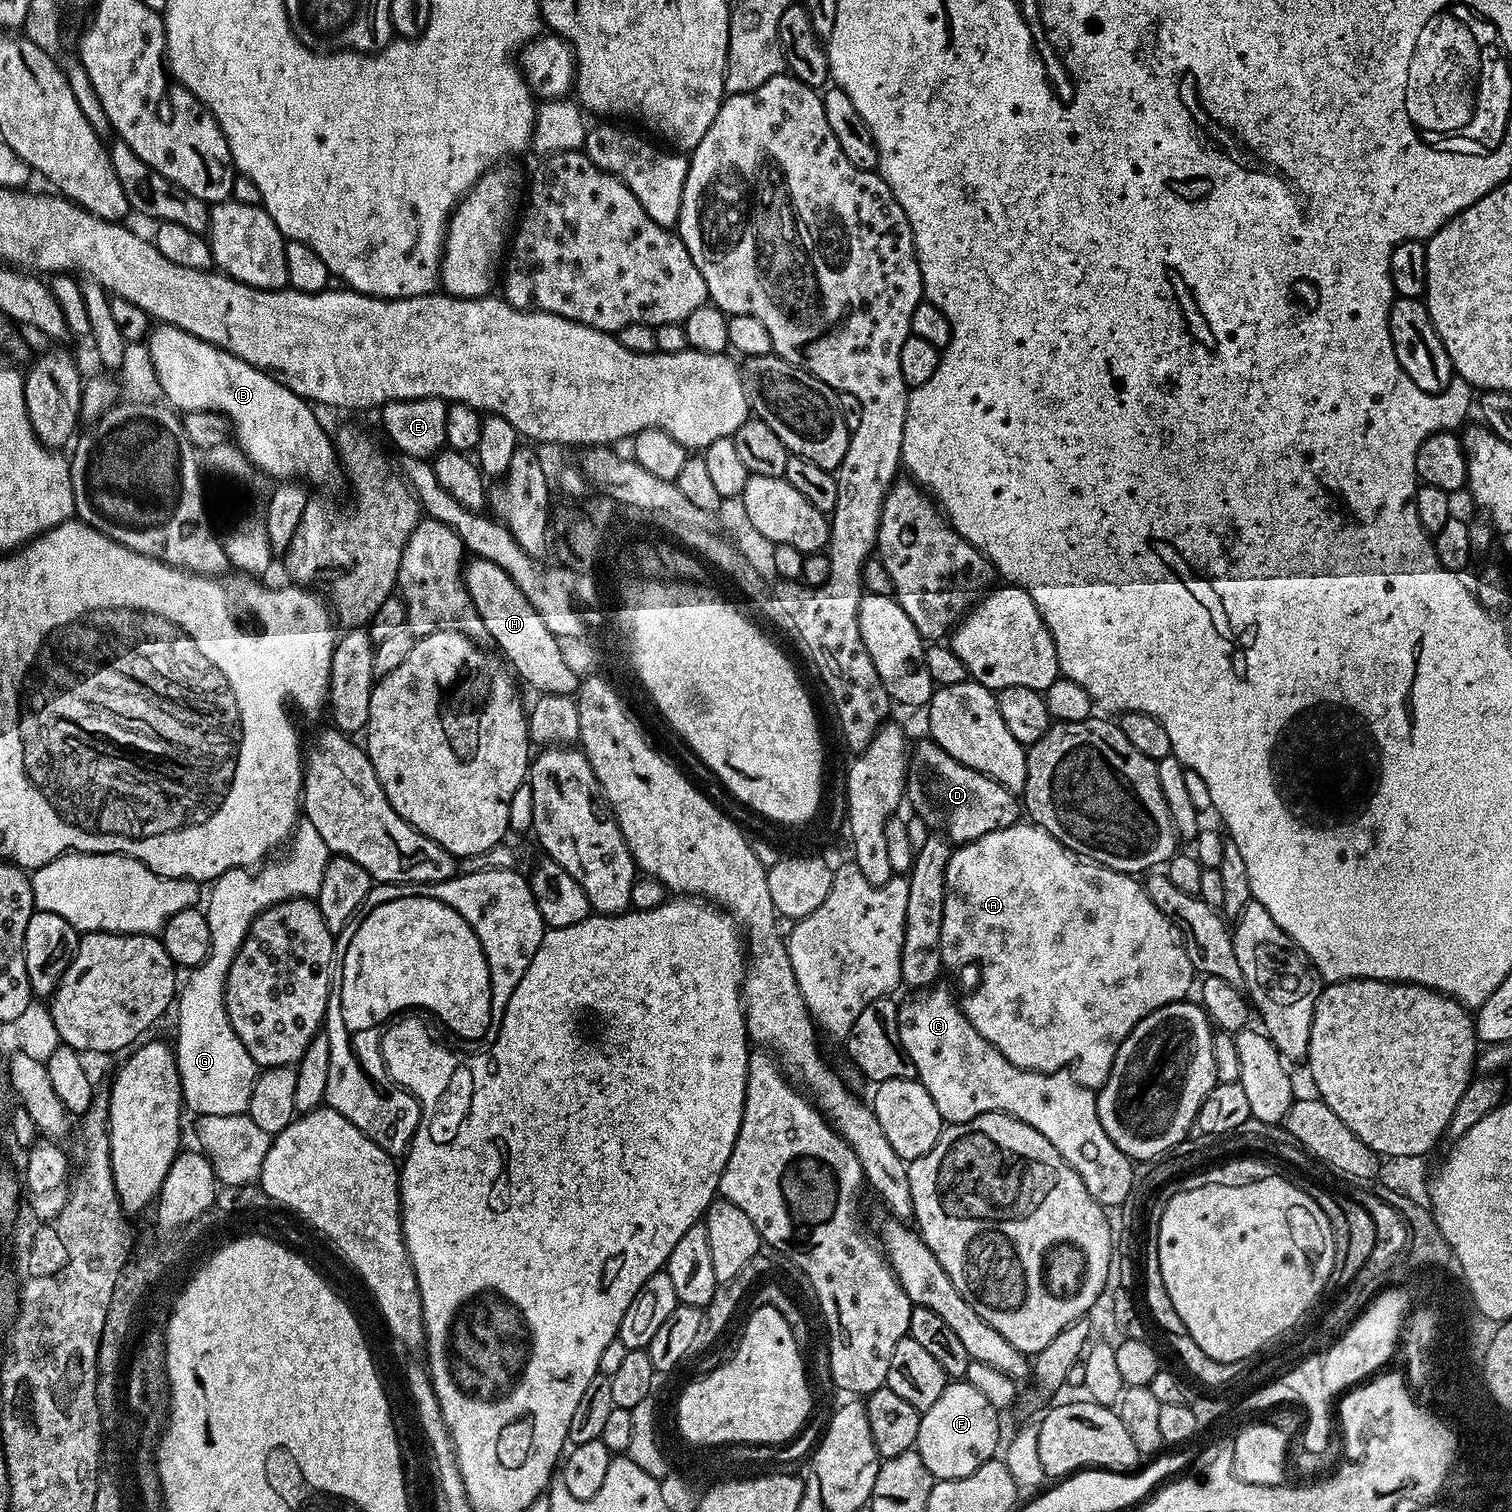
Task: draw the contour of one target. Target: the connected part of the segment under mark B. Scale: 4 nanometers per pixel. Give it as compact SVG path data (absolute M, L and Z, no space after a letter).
M157 323L146 337L146 345L151 366L155 372L155 383L160 383L160 388L164 391L163 399L181 413L202 410L220 412L224 415L230 422L235 443L253 469L261 468L266 475L276 476L277 481L297 480L307 482L309 485L328 484L335 476L341 475L342 469L336 455L333 437L320 425L315 412L317 409L303 396L294 394L294 390L278 382L275 376L269 376L261 368L255 368L242 358L186 330L175 328L173 324Z

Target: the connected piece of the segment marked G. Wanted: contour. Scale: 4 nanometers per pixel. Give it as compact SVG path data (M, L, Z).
M303 818L297 819L287 848L288 853L281 860L273 859L255 870L231 868L211 881L208 908L203 909L210 926L210 950L203 962L185 975L188 976L185 980L183 977L174 1004L174 1051L180 1092L184 1095L183 1107L196 1112L197 1117L248 1111L250 1090L254 1090L258 1065L254 1058L250 1058L246 1046L242 1046L238 1034L234 1034L234 1026L230 1026L230 1018L226 1014L224 991L230 962L234 962L256 916L283 900L316 897L330 859L326 842L322 842L318 829Z

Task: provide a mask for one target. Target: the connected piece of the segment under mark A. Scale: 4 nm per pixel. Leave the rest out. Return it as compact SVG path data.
M1017 822L1017 823L1015 823L1015 824L1012 824L1012 825L1010 825L1010 826L1009 826L1009 827L1004 827L1004 828L1003 828L1003 829L1002 829L1002 830L996 830L996 831L991 831L991 832L990 832L990 834L984 834L984 835L983 835L983 836L982 836L982 838L980 838L980 839L974 839L974 840L972 840L972 841L971 841L971 842L970 842L970 843L968 843L968 844L964 844L964 845L959 845L959 846L958 846L958 847L957 847L957 848L956 848L956 849L955 849L955 850L954 850L954 851L953 851L953 854L952 854L952 856L951 856L951 860L950 860L950 862L949 862L949 863L948 863L948 864L947 864L947 874L946 874L946 878L947 878L947 888L948 888L948 890L947 890L947 896L946 896L946 907L945 907L945 909L944 909L944 911L943 911L943 930L942 930L942 942L941 942L941 943L940 943L940 953L941 953L941 963L942 963L942 964L943 964L943 965L944 965L944 966L945 966L945 967L948 967L948 966L950 966L950 967L952 967L952 968L958 968L958 967L960 967L960 966L962 966L962 965L964 965L964 964L970 964L970 963L972 963L972 962L973 962L973 961L974 961L974 960L976 960L976 961L977 961L977 962L978 962L978 963L980 963L980 985L978 985L978 986L977 986L977 988L976 988L976 989L974 989L974 990L973 990L973 992L972 992L972 996L968 996L968 997L966 997L966 998L965 998L965 1000L962 1000L962 1007L963 1007L963 1010L964 1010L964 1013L965 1013L965 1014L966 1014L966 1018L967 1018L967 1019L968 1019L968 1021L969 1021L969 1022L970 1022L970 1026L974 1026L974 1030L978 1030L978 1031L979 1031L979 1032L980 1032L980 1033L981 1033L981 1034L982 1034L982 1038L986 1038L986 1042L990 1042L990 1043L991 1043L991 1044L993 1044L993 1046L995 1046L995 1048L996 1048L996 1049L997 1049L997 1050L998 1050L998 1051L1000 1051L1000 1052L1001 1052L1001 1054L1003 1054L1003 1056L1004 1056L1004 1057L1006 1057L1006 1059L1008 1059L1008 1060L1009 1060L1009 1061L1010 1061L1010 1062L1014 1062L1014 1066L1018 1066L1018 1067L1019 1067L1019 1068L1028 1068L1028 1069L1030 1069L1030 1070L1031 1070L1031 1072L1059 1072L1059 1071L1061 1071L1061 1070L1070 1070L1070 1071L1071 1071L1071 1073L1072 1073L1072 1076L1073 1076L1073 1077L1074 1077L1074 1079L1075 1079L1075 1080L1076 1080L1076 1081L1077 1081L1077 1082L1078 1082L1078 1083L1080 1083L1080 1084L1081 1084L1081 1085L1082 1085L1082 1086L1086 1086L1086 1087L1087 1087L1087 1088L1090 1088L1090 1089L1093 1089L1093 1090L1098 1090L1098 1089L1099 1089L1099 1088L1101 1088L1101 1087L1102 1087L1102 1085L1104 1085L1104 1083L1105 1083L1105 1082L1106 1082L1106 1078L1107 1078L1107 1077L1108 1077L1108 1075L1109 1075L1109 1074L1110 1074L1110 1070L1111 1070L1111 1069L1112 1069L1112 1067L1113 1067L1113 1066L1114 1066L1114 1058L1115 1058L1115 1057L1116 1057L1116 1055L1117 1055L1117 1054L1118 1054L1118 1050L1119 1050L1119 1049L1120 1049L1120 1047L1121 1047L1121 1046L1122 1046L1122 1042L1126 1042L1126 1038L1127 1038L1127 1037L1128 1037L1128 1035L1129 1035L1129 1034L1130 1034L1130 1030L1134 1030L1134 1026L1138 1026L1138 1022L1142 1022L1142 1018L1146 1018L1146 1017L1147 1017L1147 1016L1148 1016L1148 1015L1149 1015L1149 1014L1150 1014L1150 1013L1152 1013L1152 1012L1156 1012L1156 1011L1158 1011L1158 1010L1159 1010L1159 1008L1161 1008L1161 1007L1162 1007L1162 1006L1166 1006L1166 1005L1167 1005L1167 1004L1176 1004L1176 1003L1177 1003L1177 1002L1178 1002L1178 1001L1179 1001L1179 1000L1183 1000L1183 999L1185 999L1185 997L1187 997L1187 996L1188 996L1188 995L1189 995L1189 994L1188 994L1188 993L1187 993L1187 992L1188 992L1188 991L1190 991L1190 990L1191 990L1191 988L1192 988L1192 991L1193 991L1193 988L1194 988L1194 980L1193 980L1193 984L1192 984L1192 976L1193 976L1193 977L1194 977L1194 969L1193 969L1193 966L1192 966L1192 963L1191 963L1191 962L1190 962L1190 958L1189 958L1189 957L1188 957L1188 955L1187 955L1187 954L1186 954L1186 950L1185 950L1185 949L1184 949L1184 939L1182 939L1182 937L1180 937L1180 932L1179 932L1179 930L1178 930L1178 929L1177 929L1177 928L1176 928L1176 927L1175 927L1175 926L1173 926L1173 924L1172 924L1172 923L1171 923L1171 922L1170 922L1170 918L1166 918L1166 914L1162 914L1162 910L1158 910L1158 906L1154 906L1154 902L1150 902L1150 894L1146 894L1146 890L1145 890L1145 889L1144 889L1144 885L1143 885L1143 883L1141 883L1141 881L1140 881L1140 880L1139 880L1139 879L1138 879L1138 878L1137 878L1137 877L1134 877L1134 876L1133 876L1133 875L1132 875L1132 874L1131 874L1131 873L1126 873L1126 872L1120 872L1120 871L1116 871L1116 870L1110 870L1110 869L1109 869L1109 868L1108 868L1108 867L1102 867L1102 865L1100 865L1100 864L1095 864L1095 863L1093 863L1093 862L1092 862L1092 861L1086 861L1086 860L1084 860L1084 859L1082 859L1082 858L1081 858L1081 857L1078 857L1078 856L1076 856L1076 854L1075 854L1075 853L1072 853L1072 852L1071 852L1071 850L1070 850L1070 849L1069 849L1069 848L1068 848L1068 847L1064 847L1064 846L1062 846L1062 844L1061 844L1061 843L1060 843L1060 842L1058 842L1058 840L1057 840L1057 839L1056 839L1056 838L1054 838L1054 837L1053 837L1053 836L1052 836L1052 835L1050 835L1050 833L1049 833L1049 832L1048 832L1048 831L1046 831L1046 830L1045 830L1045 829L1044 829L1044 828L1040 828L1040 827L1038 827L1038 826L1037 826L1037 825L1036 825L1036 824L1034 824L1034 823L1031 823L1031 822Z

